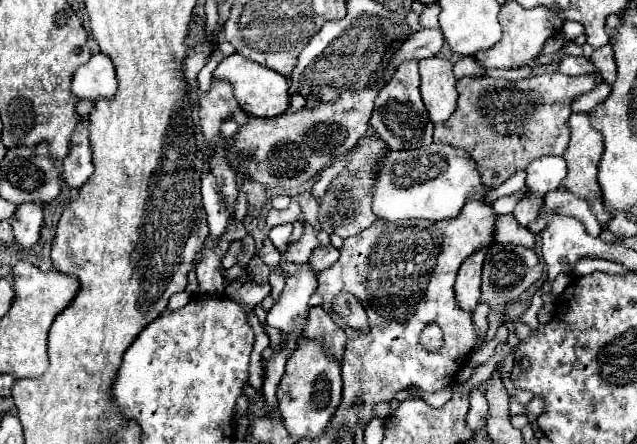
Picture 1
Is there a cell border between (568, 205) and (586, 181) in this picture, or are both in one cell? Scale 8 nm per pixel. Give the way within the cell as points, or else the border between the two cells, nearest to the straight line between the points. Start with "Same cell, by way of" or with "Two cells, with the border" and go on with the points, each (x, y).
Two cells, with the border (559, 189), (571, 192), (573, 195), (578, 196), (578, 198), (585, 200), (589, 204), (590, 210), (598, 219), (598, 222), (605, 227)

